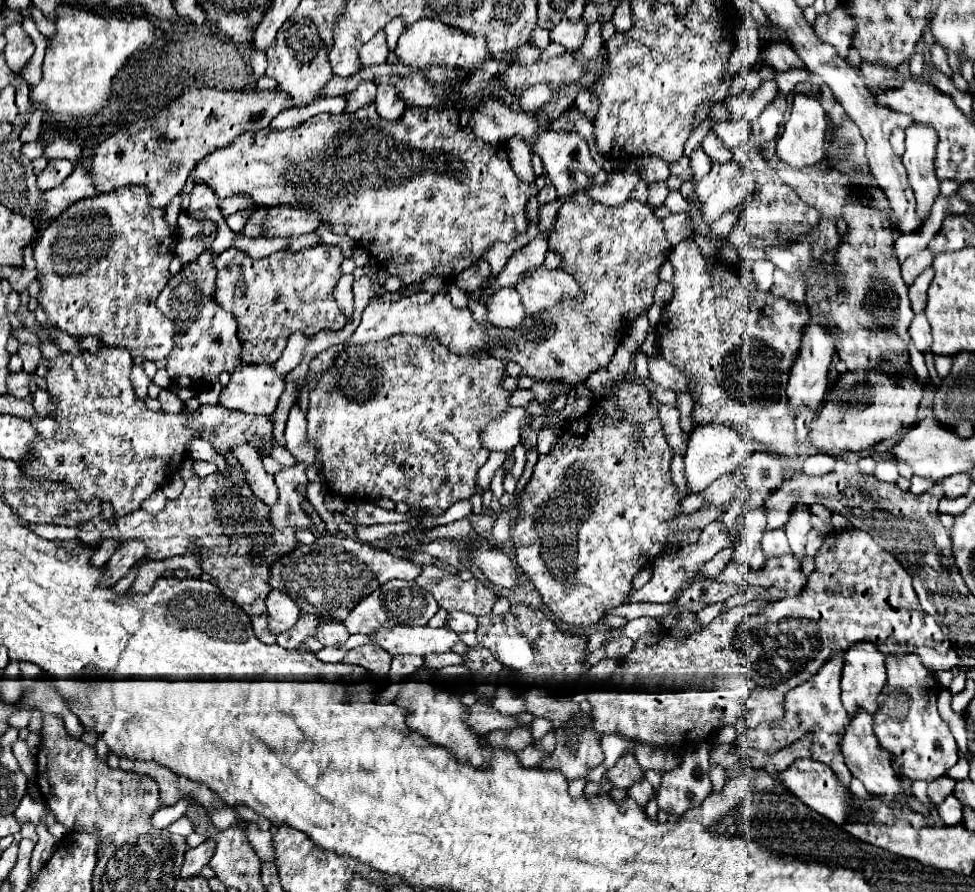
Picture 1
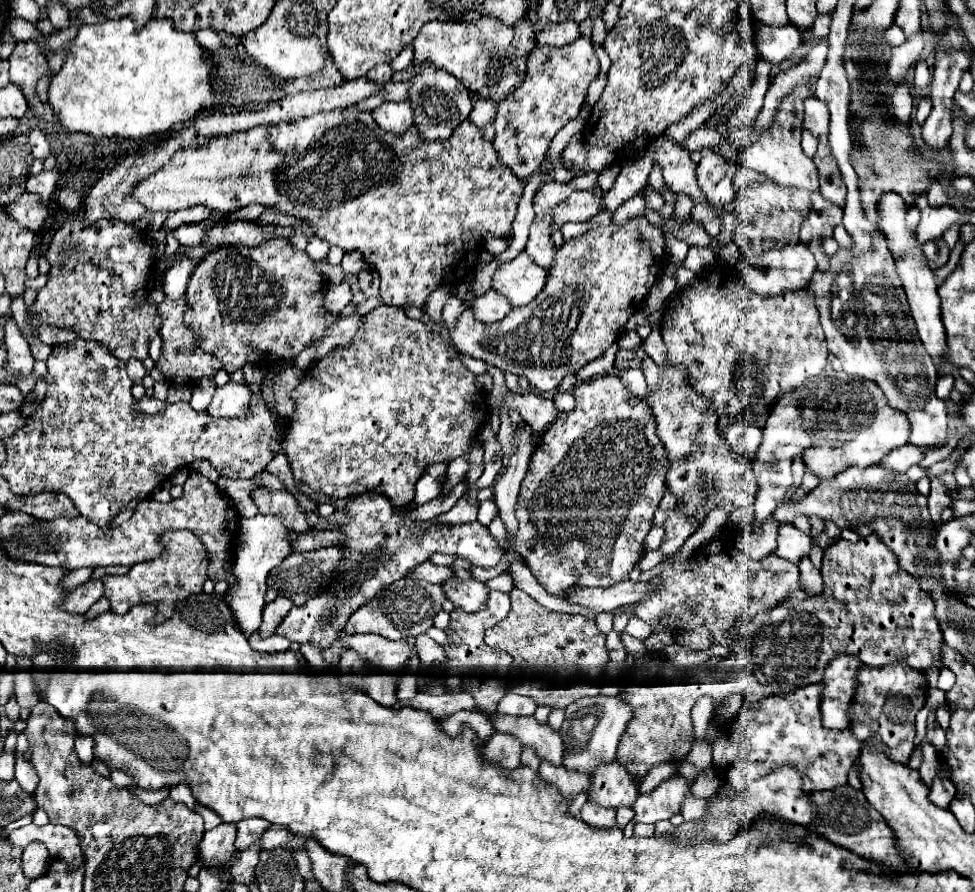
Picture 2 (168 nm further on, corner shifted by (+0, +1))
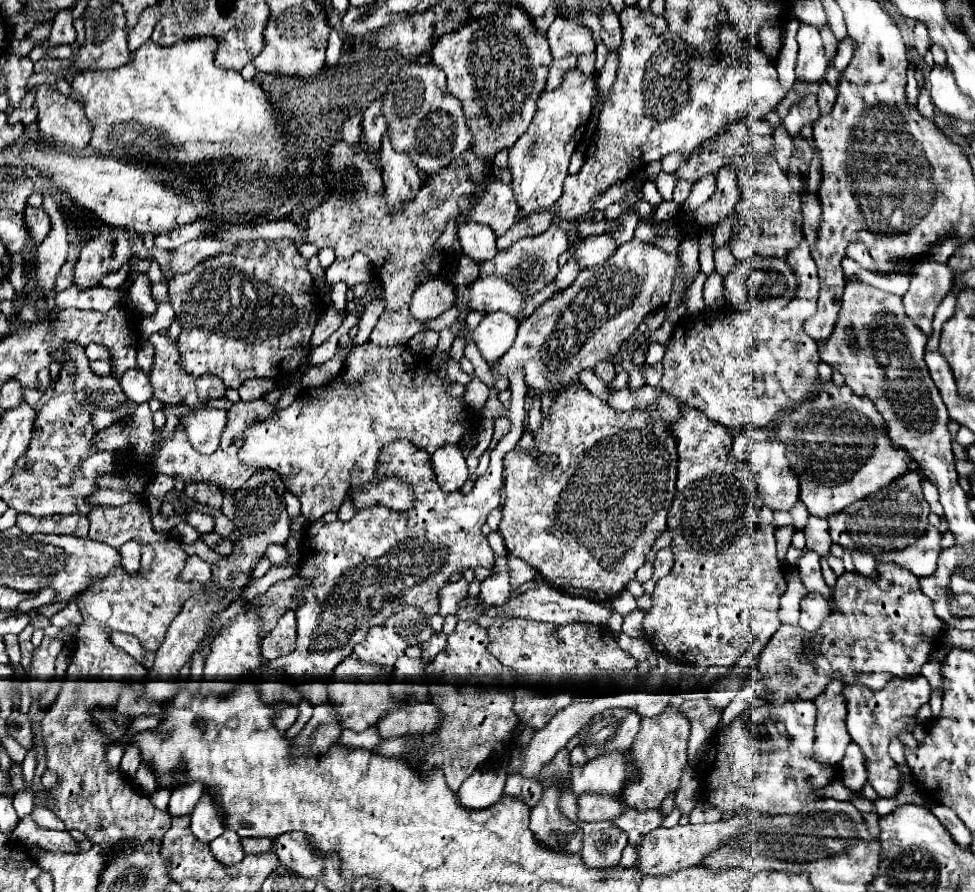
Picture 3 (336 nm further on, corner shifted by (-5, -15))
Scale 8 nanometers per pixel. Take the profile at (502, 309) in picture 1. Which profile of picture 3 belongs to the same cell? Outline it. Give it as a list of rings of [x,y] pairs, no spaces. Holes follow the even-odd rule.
[[[492,312],[482,318],[482,322],[476,328],[474,342],[486,362],[496,362],[508,348],[514,344],[518,320],[514,316],[508,316],[506,312]]]

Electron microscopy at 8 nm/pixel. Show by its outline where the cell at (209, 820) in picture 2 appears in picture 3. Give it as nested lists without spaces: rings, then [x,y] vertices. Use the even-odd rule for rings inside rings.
[[[208,792],[202,794],[198,800],[194,812],[192,812],[192,824],[190,824],[194,836],[202,842],[212,842],[216,836],[220,836],[224,828],[224,816],[220,816],[220,808],[212,804],[212,796]]]

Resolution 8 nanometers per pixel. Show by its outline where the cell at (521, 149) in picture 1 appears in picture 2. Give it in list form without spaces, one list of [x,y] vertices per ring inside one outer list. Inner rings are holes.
[[[521,250],[511,262],[497,268],[493,276],[493,288],[509,298],[513,306],[527,306],[545,288],[549,270],[535,264],[525,250]]]

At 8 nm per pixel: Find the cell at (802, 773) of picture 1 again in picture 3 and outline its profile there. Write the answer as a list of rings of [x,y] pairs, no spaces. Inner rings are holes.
[[[734,816],[730,820],[720,820],[714,824],[676,824],[672,828],[656,828],[654,832],[648,832],[648,836],[644,836],[644,842],[636,844],[636,852],[638,852],[638,872],[640,874],[670,874],[682,868],[690,868],[690,866],[698,866],[700,860],[718,850],[718,846],[740,832],[742,826],[746,826],[748,820],[742,816]]]

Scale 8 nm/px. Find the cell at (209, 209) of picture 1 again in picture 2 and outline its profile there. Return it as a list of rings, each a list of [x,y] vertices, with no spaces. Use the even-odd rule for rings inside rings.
[[[203,206],[185,208],[185,210],[179,210],[179,212],[169,214],[163,226],[177,228],[185,224],[197,224],[201,220],[207,220],[210,216],[211,210],[209,208],[203,208]]]

